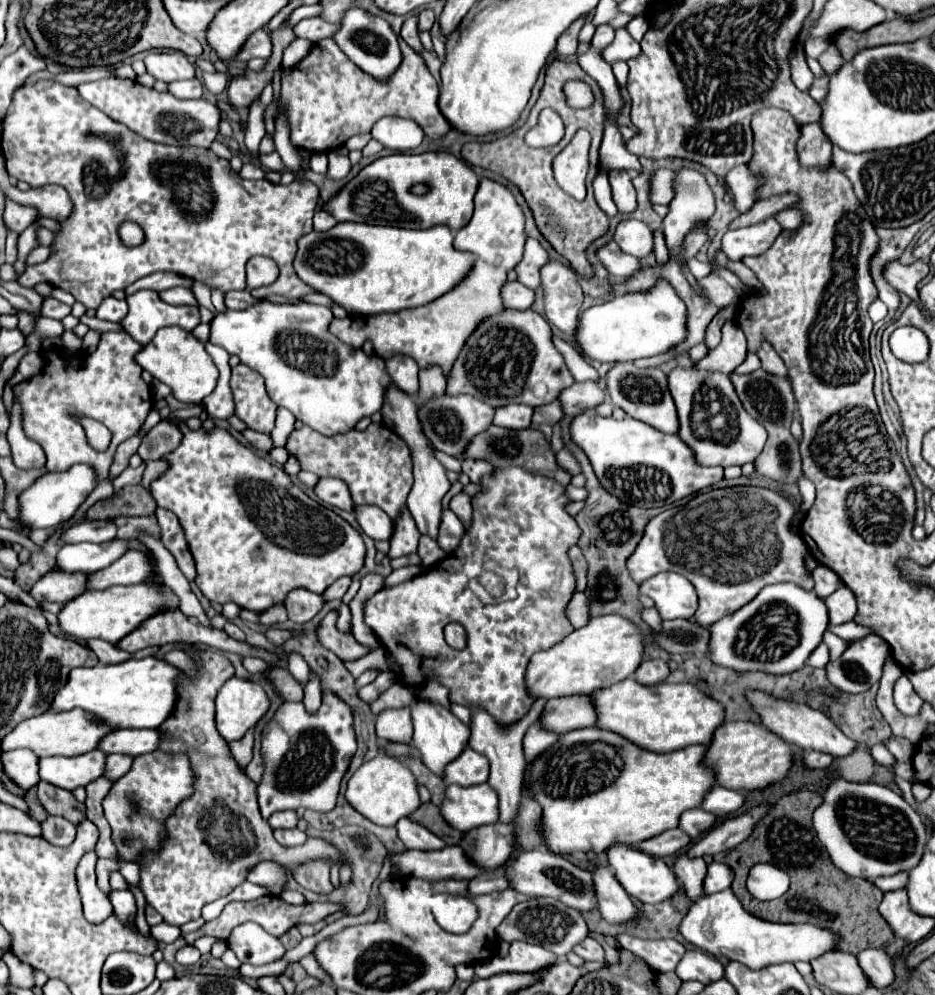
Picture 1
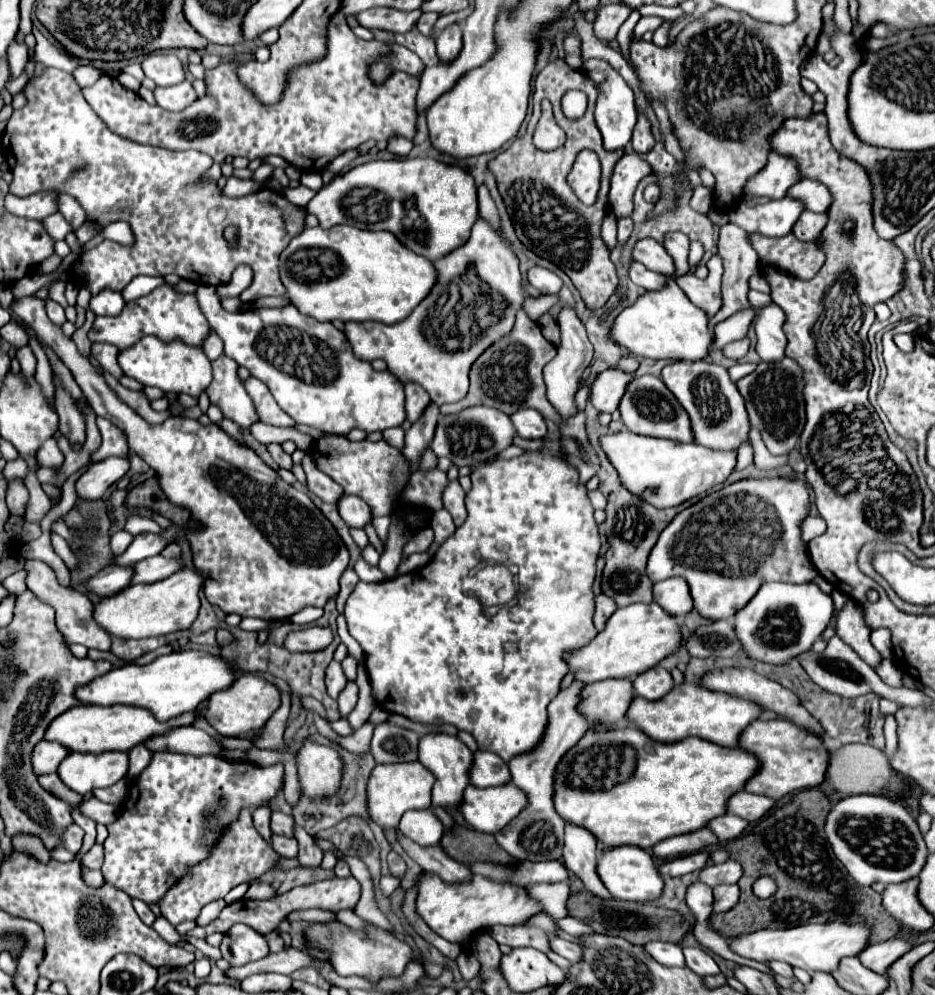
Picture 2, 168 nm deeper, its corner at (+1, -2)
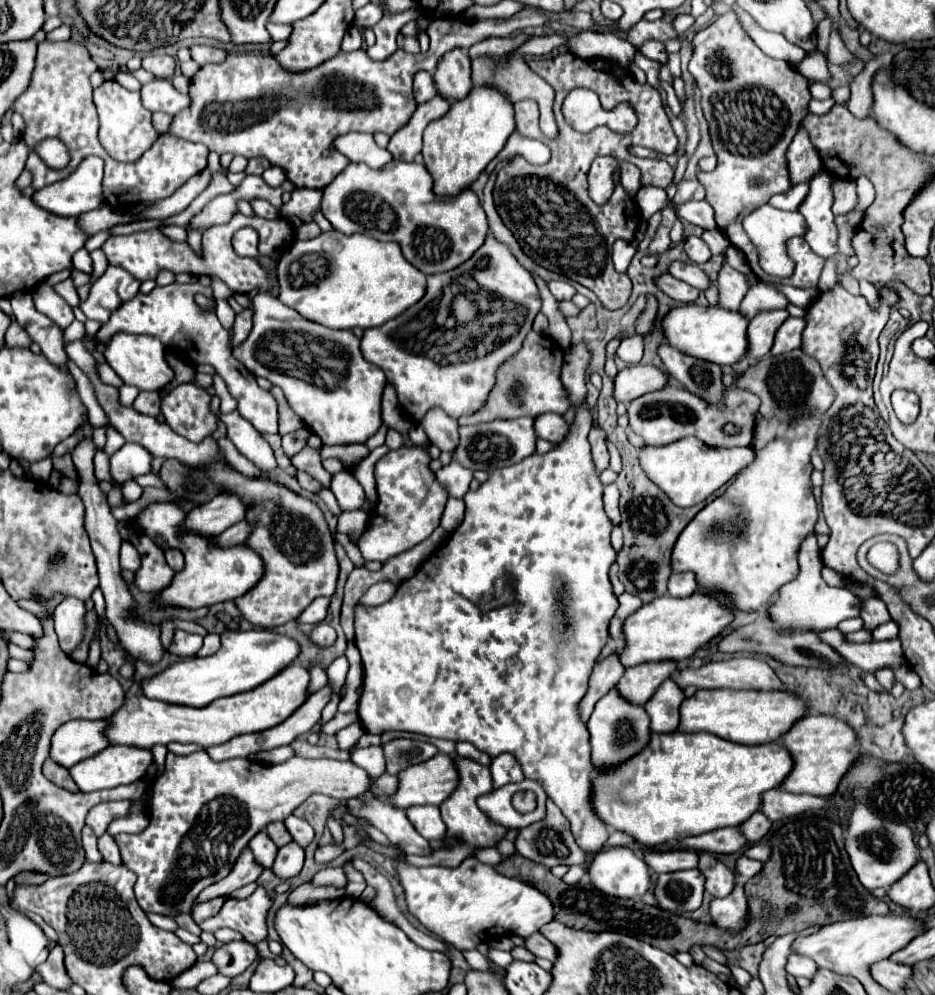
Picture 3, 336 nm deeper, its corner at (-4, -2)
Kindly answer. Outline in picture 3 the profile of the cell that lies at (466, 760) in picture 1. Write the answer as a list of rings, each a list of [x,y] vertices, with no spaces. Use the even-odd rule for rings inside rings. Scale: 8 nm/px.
[[[501,753],[497,757],[491,759],[491,777],[493,777],[493,787],[503,787],[507,783],[519,783],[523,779],[521,767],[515,761],[515,757],[511,753]]]

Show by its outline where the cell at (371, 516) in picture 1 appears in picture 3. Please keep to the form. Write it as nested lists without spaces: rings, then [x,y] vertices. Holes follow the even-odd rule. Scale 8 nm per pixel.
[[[341,471],[341,473],[335,473],[335,475],[333,475],[331,491],[335,493],[335,497],[337,497],[337,501],[339,501],[339,507],[341,507],[343,511],[361,509],[363,503],[365,503],[363,487],[361,487],[359,481],[357,481],[351,473],[347,473],[347,471]]]

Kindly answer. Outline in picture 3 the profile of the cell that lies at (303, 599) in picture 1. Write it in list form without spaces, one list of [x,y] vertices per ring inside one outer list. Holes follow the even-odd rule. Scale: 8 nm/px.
[[[319,597],[297,617],[297,623],[299,625],[305,625],[305,623],[317,625],[327,617],[327,609],[329,609],[329,599],[327,597]]]

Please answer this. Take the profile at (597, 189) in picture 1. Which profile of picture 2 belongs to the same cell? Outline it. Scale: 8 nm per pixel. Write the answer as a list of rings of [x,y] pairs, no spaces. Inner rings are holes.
[[[612,211],[604,217],[604,225],[602,225],[602,241],[606,243],[608,251],[614,251],[616,245],[618,245],[618,241],[616,241],[616,217],[614,217]]]

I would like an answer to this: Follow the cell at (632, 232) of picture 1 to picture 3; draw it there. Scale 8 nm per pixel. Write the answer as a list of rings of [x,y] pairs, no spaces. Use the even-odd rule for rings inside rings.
[[[673,261],[671,265],[669,265],[669,273],[675,277],[675,279],[679,279],[679,281],[685,281],[685,283],[689,283],[691,287],[695,287],[695,289],[707,289],[709,287],[709,279],[707,279],[707,275],[701,271],[701,267],[699,265],[695,265],[695,263],[683,263],[683,261]]]

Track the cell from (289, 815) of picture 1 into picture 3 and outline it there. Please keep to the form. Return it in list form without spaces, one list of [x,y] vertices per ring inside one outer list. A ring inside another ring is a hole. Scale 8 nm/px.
[[[281,821],[267,825],[267,833],[271,833],[271,839],[275,841],[277,847],[283,847],[287,841],[291,841],[291,835],[289,835],[289,831],[285,831],[285,825]]]

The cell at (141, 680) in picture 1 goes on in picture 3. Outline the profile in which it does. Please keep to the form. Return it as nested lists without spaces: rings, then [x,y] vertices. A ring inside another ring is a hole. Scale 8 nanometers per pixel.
[[[267,629],[223,631],[221,649],[215,655],[209,657],[193,655],[187,659],[179,659],[161,673],[141,679],[141,691],[149,699],[165,701],[171,705],[205,707],[219,697],[251,691],[253,687],[265,683],[281,669],[285,669],[297,655],[299,655],[299,645],[293,639]]]

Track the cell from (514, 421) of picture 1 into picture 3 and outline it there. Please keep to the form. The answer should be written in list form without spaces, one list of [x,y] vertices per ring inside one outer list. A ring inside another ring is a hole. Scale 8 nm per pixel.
[[[543,413],[535,417],[535,433],[539,439],[547,439],[551,443],[559,443],[563,435],[567,435],[569,423],[555,413]]]

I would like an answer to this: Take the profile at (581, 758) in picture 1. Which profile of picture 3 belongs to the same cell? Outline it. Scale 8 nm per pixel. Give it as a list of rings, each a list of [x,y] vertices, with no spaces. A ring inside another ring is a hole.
[[[651,733],[651,739],[649,743],[633,757],[629,757],[627,761],[619,763],[619,765],[613,765],[613,767],[595,767],[593,769],[593,789],[591,789],[591,809],[595,811],[595,815],[609,827],[613,827],[615,831],[623,831],[627,835],[631,835],[641,847],[657,847],[657,845],[663,845],[667,841],[673,841],[673,839],[685,839],[685,837],[691,837],[691,835],[699,835],[703,831],[713,831],[713,829],[719,829],[719,827],[737,827],[739,823],[743,823],[749,815],[753,815],[757,809],[759,809],[759,803],[761,803],[761,795],[767,791],[767,789],[773,789],[777,787],[785,775],[791,771],[793,763],[791,763],[791,755],[787,753],[787,749],[779,743],[767,743],[767,745],[755,745],[755,747],[747,747],[747,745],[737,745],[737,743],[731,743],[727,739],[719,739],[711,733]]]

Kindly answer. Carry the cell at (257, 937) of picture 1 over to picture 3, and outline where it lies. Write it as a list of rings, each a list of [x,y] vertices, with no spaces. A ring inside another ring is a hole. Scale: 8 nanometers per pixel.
[[[245,939],[219,945],[213,955],[213,963],[219,967],[219,973],[229,975],[229,977],[241,975],[257,959],[259,959],[257,945],[253,945]]]

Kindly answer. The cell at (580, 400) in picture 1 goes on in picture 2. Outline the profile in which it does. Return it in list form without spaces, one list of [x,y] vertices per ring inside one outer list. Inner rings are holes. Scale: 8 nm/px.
[[[620,369],[602,371],[590,389],[594,407],[602,413],[614,413],[620,405],[620,399],[624,395],[630,379],[634,379],[634,373],[626,373]]]

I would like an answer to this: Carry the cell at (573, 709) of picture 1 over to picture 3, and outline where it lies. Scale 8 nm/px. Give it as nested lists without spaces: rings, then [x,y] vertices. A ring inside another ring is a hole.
[[[643,663],[639,667],[625,669],[623,677],[615,685],[619,695],[633,705],[643,705],[655,689],[663,683],[663,679],[675,673],[677,663]]]

